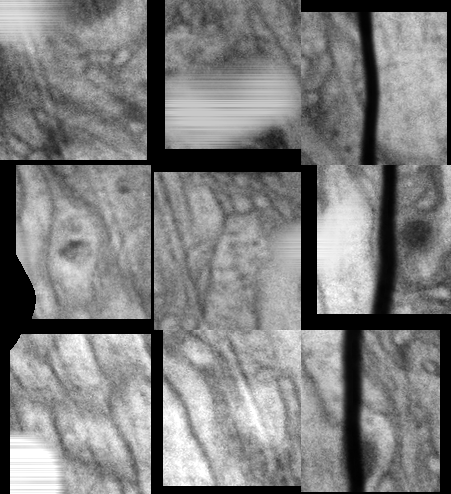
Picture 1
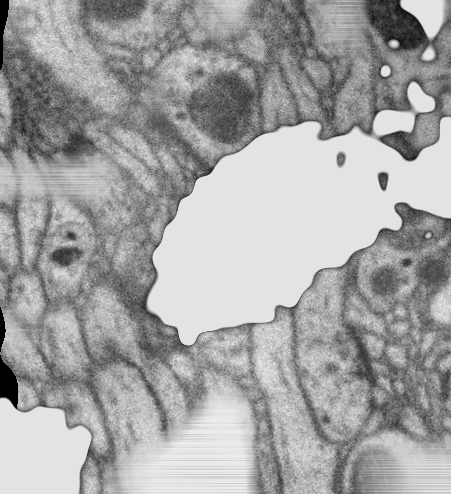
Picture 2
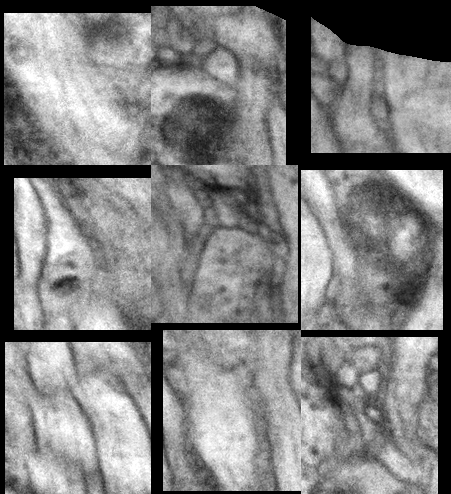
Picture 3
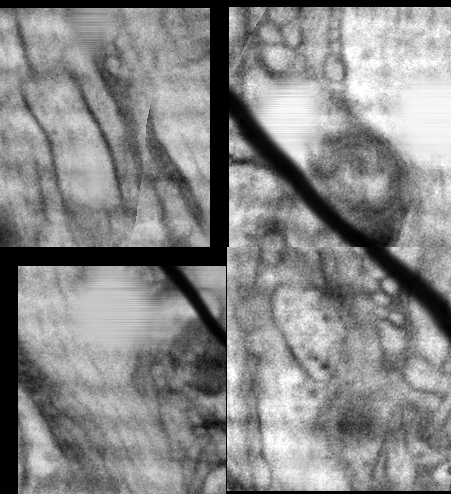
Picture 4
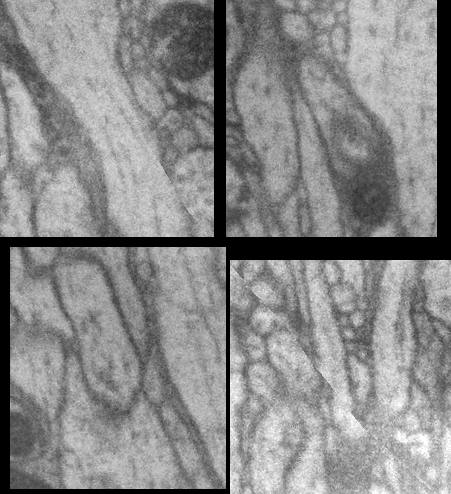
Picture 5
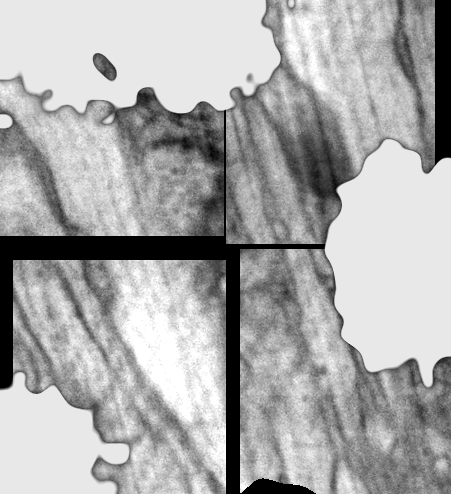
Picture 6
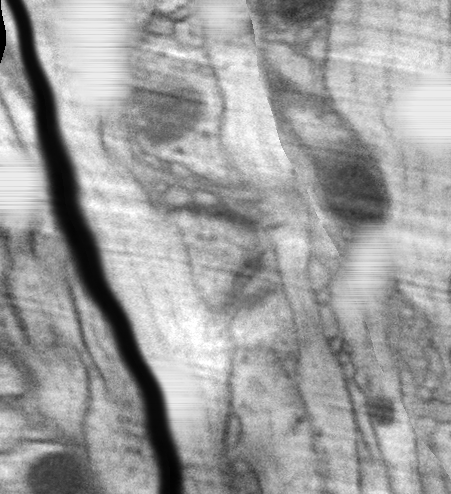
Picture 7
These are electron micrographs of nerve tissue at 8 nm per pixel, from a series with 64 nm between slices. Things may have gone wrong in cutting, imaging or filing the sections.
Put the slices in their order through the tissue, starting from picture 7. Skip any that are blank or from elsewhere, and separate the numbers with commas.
7, 6, 5, 4, 3, 2, 1

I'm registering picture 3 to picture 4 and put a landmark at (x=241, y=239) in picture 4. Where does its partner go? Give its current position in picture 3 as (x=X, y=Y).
(x=240, y=301)

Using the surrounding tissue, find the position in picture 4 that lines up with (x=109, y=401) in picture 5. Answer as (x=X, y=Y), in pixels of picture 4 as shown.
(x=84, y=200)

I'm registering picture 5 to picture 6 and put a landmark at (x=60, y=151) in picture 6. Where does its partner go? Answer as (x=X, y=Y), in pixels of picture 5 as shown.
(x=112, y=158)

